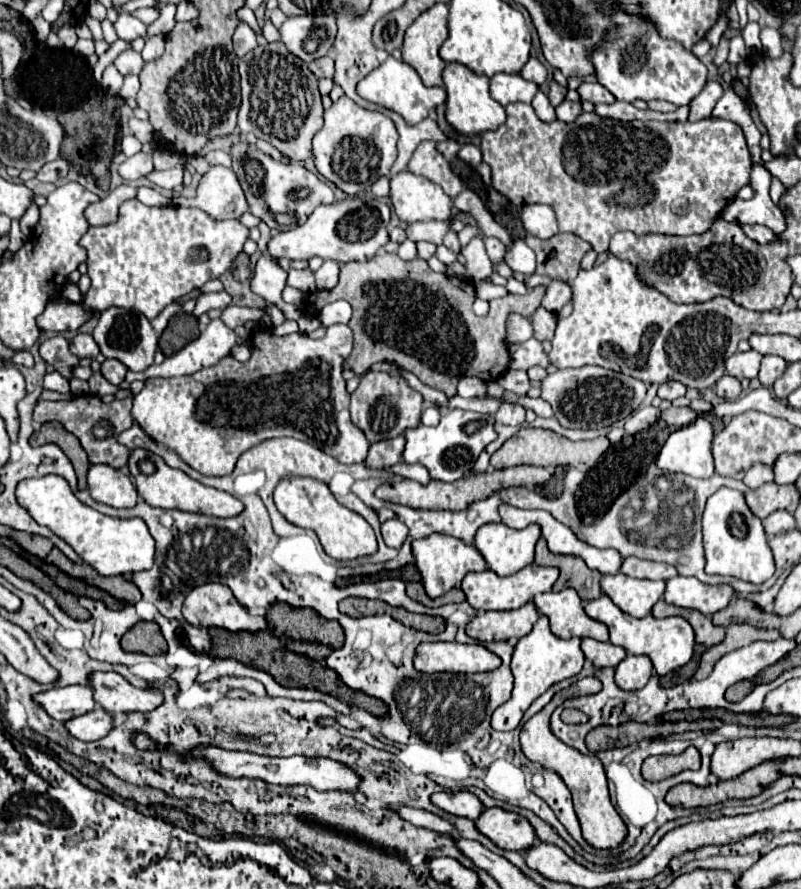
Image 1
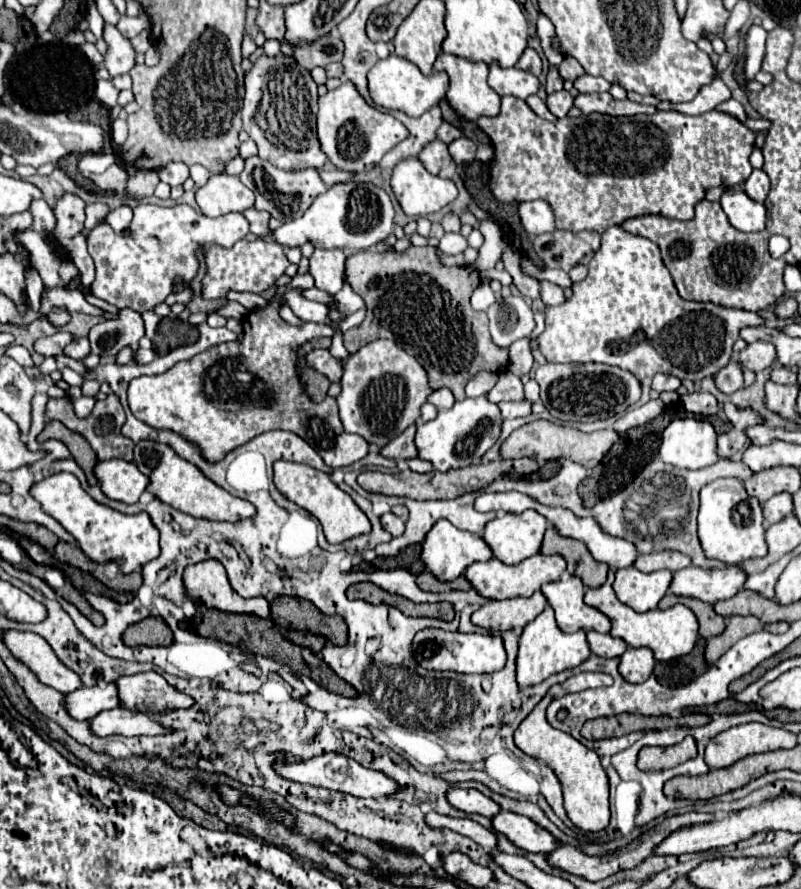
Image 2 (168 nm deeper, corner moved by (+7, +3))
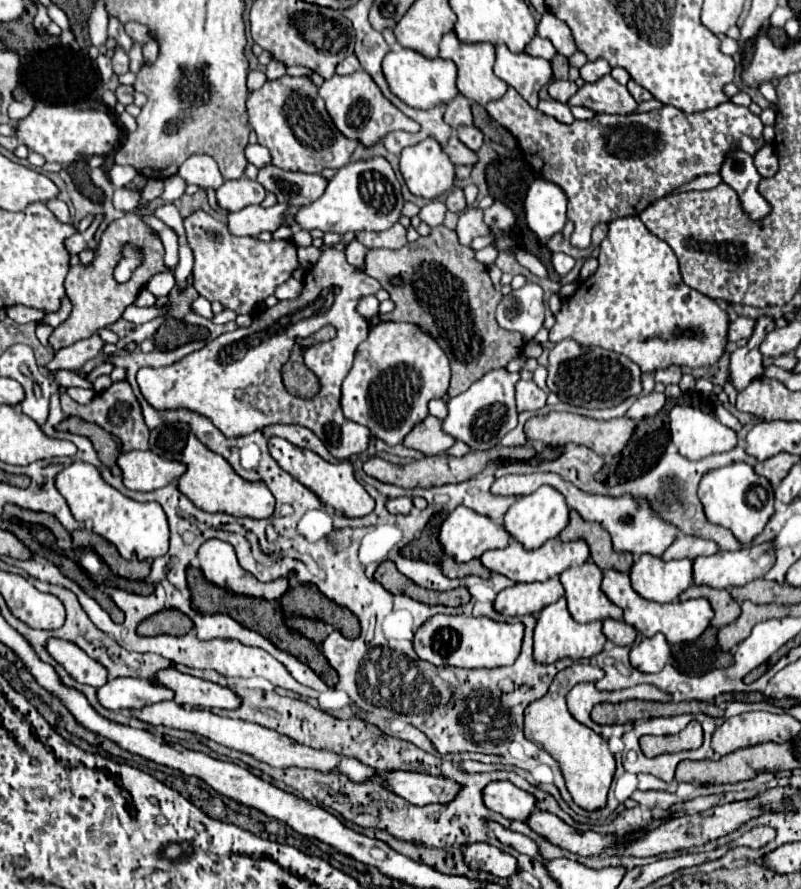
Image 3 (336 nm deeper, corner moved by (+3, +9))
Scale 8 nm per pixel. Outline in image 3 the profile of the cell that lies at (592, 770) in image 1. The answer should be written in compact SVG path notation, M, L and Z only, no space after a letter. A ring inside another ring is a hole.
M574 663L572 667L562 669L554 677L548 693L542 699L532 701L524 713L524 735L530 741L540 743L560 763L560 769L564 773L566 787L568 787L572 799L586 811L594 811L594 809L600 809L606 805L606 795L608 795L608 789L612 783L616 761L608 749L608 741L604 737L600 737L598 733L594 733L592 729L588 729L586 725L578 723L570 715L570 711L566 707L566 693L578 683L598 681L602 677L604 677L604 671L598 665Z

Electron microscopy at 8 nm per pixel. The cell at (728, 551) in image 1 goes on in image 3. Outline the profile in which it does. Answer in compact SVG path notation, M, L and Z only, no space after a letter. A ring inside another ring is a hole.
M742 461L708 471L700 481L698 497L704 505L708 521L728 527L744 545L750 543L758 533L762 533L764 525L774 513L772 485L764 477L756 475L756 471Z

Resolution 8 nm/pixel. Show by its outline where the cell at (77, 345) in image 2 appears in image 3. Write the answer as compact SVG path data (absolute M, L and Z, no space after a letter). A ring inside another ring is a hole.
M92 335L88 339L82 339L70 347L60 349L54 359L46 365L48 371L56 373L60 369L70 369L70 371L80 371L84 367L84 363L92 357L96 357L104 347L104 341L98 335Z

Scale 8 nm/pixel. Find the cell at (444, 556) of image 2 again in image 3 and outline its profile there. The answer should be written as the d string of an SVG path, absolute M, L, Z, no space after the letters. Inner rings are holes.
M456 507L440 529L440 543L456 561L470 561L488 549L502 549L510 543L504 525L494 523L468 507Z

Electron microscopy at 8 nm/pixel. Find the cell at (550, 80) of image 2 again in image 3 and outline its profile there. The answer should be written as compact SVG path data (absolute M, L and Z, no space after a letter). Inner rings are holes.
M556 55L552 59L552 69L554 69L554 79L568 79L568 59L564 55Z

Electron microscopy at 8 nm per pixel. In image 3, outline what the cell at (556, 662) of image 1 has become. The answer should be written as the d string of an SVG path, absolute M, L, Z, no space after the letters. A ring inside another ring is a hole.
M558 599L556 603L544 607L540 611L536 631L534 631L534 659L538 663L554 663L558 659L570 657L570 659L590 659L598 655L604 649L606 637L602 633L602 621L592 621L592 623L578 623L572 619L566 607L566 599Z

